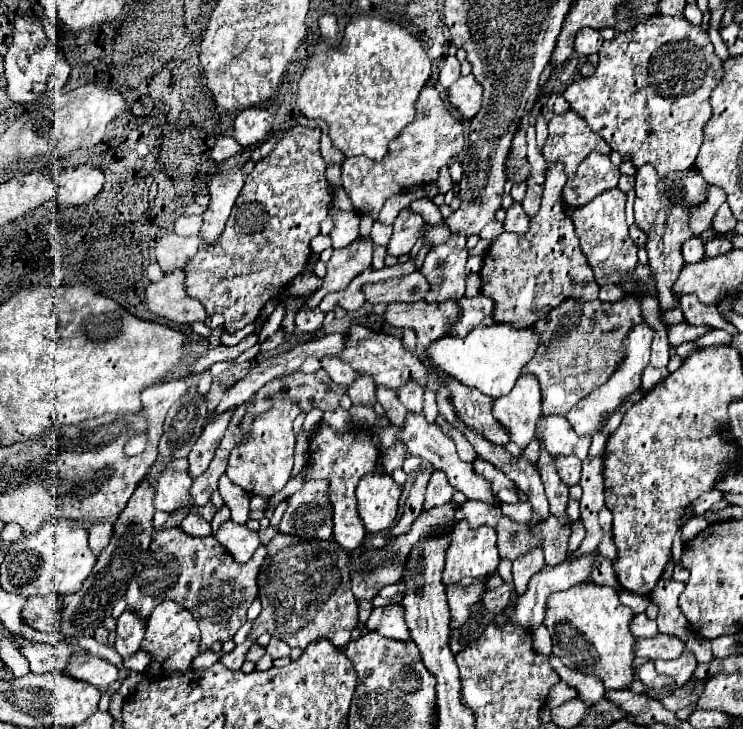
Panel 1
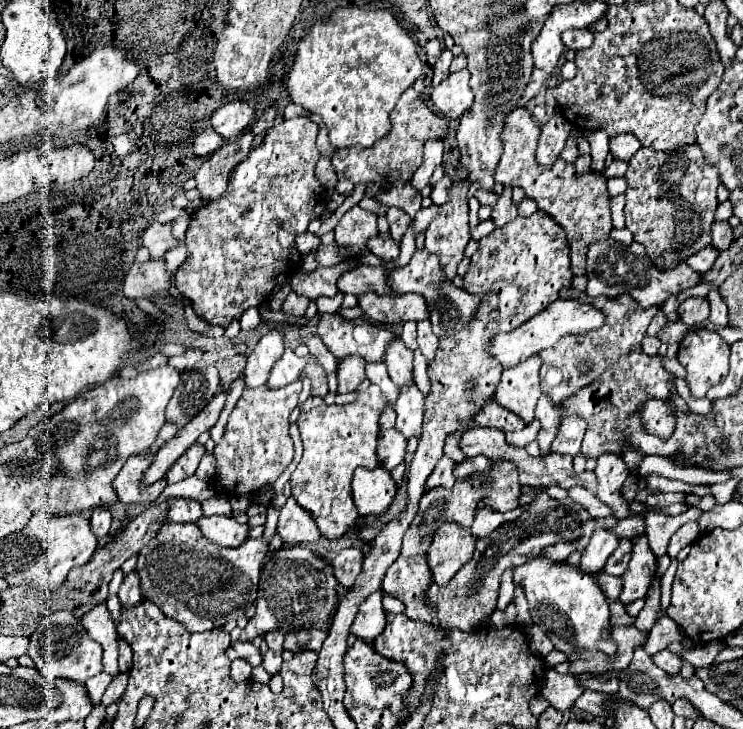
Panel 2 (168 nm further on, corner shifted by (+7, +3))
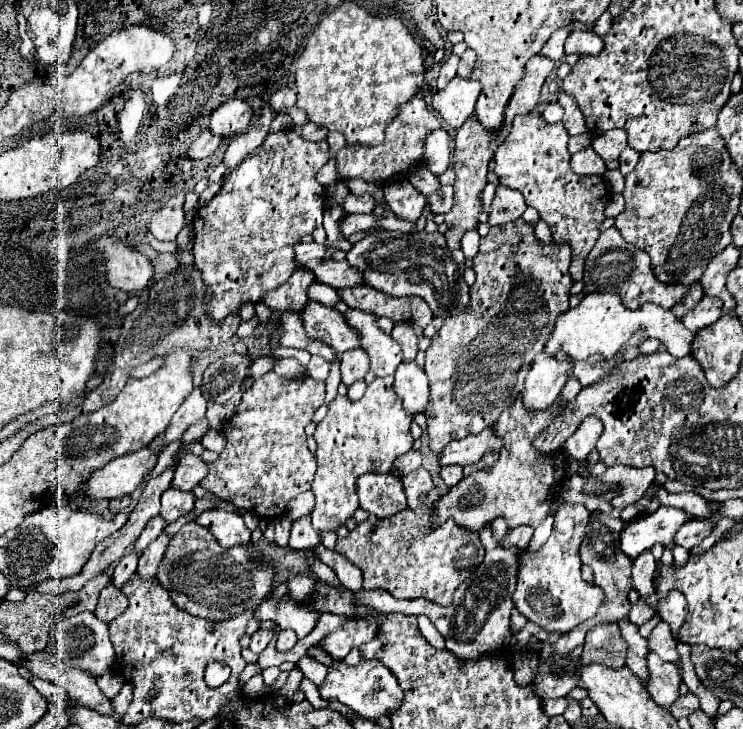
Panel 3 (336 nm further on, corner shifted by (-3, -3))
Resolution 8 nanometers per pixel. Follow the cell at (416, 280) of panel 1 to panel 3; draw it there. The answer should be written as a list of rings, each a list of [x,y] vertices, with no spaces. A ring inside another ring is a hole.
[[[323,258],[323,260],[311,260],[305,266],[307,270],[315,272],[315,278],[323,284],[329,284],[335,290],[343,288],[355,288],[355,286],[365,286],[365,278],[361,270],[355,270],[353,266],[347,266],[347,262],[335,262],[333,258]]]

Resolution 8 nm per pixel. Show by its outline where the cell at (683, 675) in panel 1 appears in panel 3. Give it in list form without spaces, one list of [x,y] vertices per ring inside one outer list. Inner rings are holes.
[[[649,652],[647,656],[647,668],[651,674],[651,684],[649,684],[649,694],[651,698],[669,712],[669,708],[677,702],[679,698],[679,685],[681,684],[681,674],[677,664],[661,660],[657,654]]]

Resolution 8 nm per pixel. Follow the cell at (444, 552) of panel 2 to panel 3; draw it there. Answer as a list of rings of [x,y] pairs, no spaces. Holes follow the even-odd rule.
[[[425,496],[421,498],[421,504],[417,510],[405,508],[391,518],[377,518],[371,514],[365,522],[361,522],[355,530],[351,530],[347,538],[339,538],[337,552],[347,556],[355,566],[363,570],[365,590],[383,588],[383,590],[389,590],[395,598],[419,598],[421,596],[421,598],[447,606],[453,598],[455,588],[465,580],[465,574],[475,570],[475,566],[481,562],[479,558],[485,552],[485,548],[481,546],[479,534],[469,532],[453,522],[447,522],[437,530],[429,530],[431,508],[423,508],[423,500]]]

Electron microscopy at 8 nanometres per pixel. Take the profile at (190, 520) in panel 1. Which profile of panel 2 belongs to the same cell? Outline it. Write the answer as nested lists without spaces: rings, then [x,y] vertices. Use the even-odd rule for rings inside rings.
[[[169,498],[169,522],[197,522],[203,516],[201,504],[191,498]]]

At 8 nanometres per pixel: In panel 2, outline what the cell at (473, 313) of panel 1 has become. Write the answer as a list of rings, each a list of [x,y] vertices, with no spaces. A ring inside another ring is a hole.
[[[425,248],[415,250],[415,254],[409,260],[407,266],[391,266],[391,268],[387,268],[387,280],[389,280],[389,286],[393,288],[395,294],[415,292],[415,294],[425,298],[427,308],[429,308],[429,320],[431,320],[433,332],[437,336],[453,336],[477,312],[479,298],[475,294],[465,292],[463,288],[457,288],[451,282],[445,282],[445,272],[441,272],[441,264],[439,264],[437,256],[433,256],[431,252],[425,252]]]

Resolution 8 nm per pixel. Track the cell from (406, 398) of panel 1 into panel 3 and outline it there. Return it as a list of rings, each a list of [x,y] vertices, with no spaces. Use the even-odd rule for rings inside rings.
[[[407,322],[395,324],[391,336],[395,342],[399,342],[399,346],[403,350],[403,362],[413,362],[417,356],[417,336],[415,336],[411,324],[407,324]]]

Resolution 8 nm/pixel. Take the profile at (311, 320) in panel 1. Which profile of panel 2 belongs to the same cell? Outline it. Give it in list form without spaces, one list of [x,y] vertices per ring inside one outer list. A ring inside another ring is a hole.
[[[291,290],[289,296],[285,298],[281,310],[287,312],[287,314],[293,314],[293,316],[303,316],[305,310],[307,310],[307,302],[309,302],[307,296],[301,296],[301,294],[297,294],[295,290]]]

